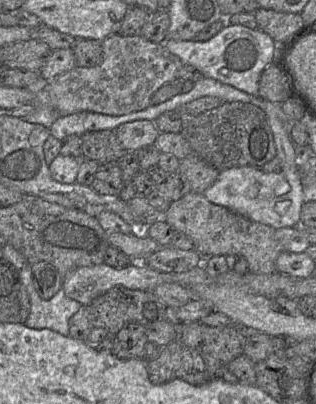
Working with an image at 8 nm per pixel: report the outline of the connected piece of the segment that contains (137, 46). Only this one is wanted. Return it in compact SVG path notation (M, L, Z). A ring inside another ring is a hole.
M113 33L101 41L102 61L94 67L75 66L47 82L47 92L52 105L59 115L79 112L96 112L110 116L121 116L144 110L151 105L151 97L164 84L177 81L177 71L181 60L170 53L163 43L154 43L141 35L124 36Z

